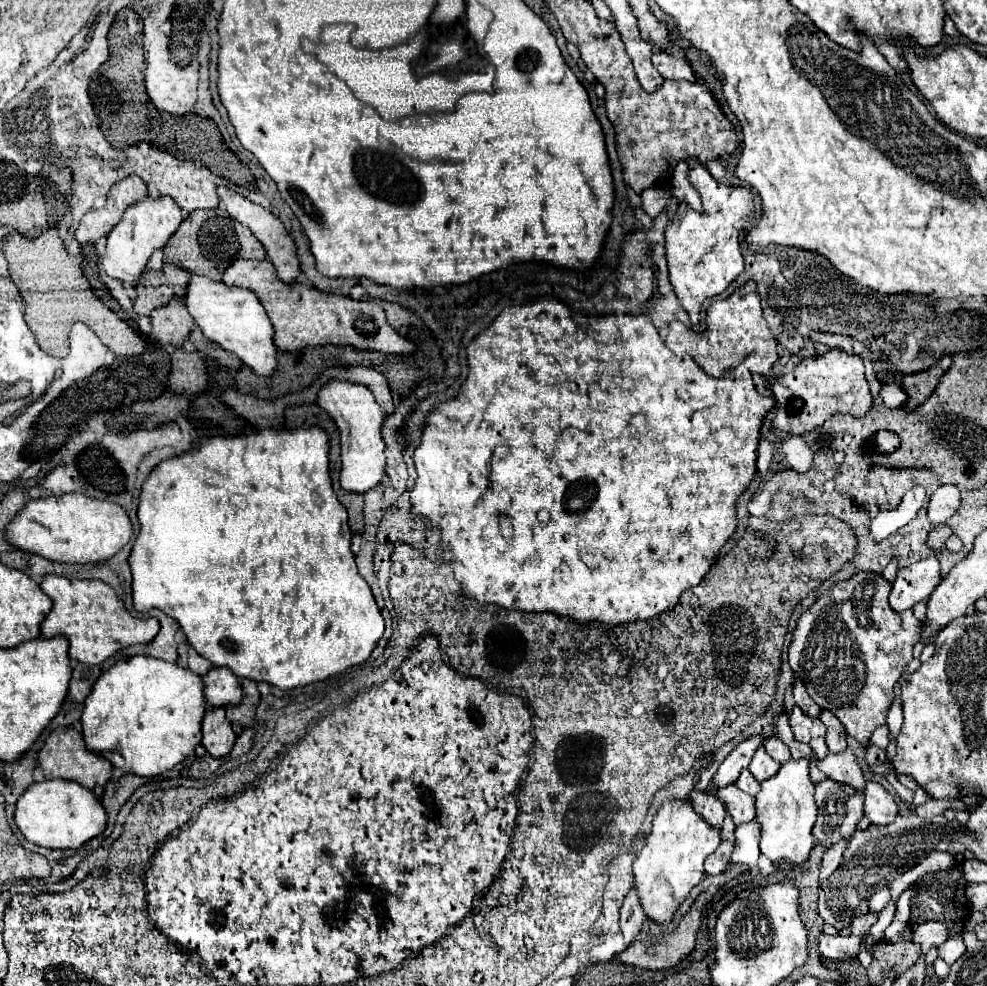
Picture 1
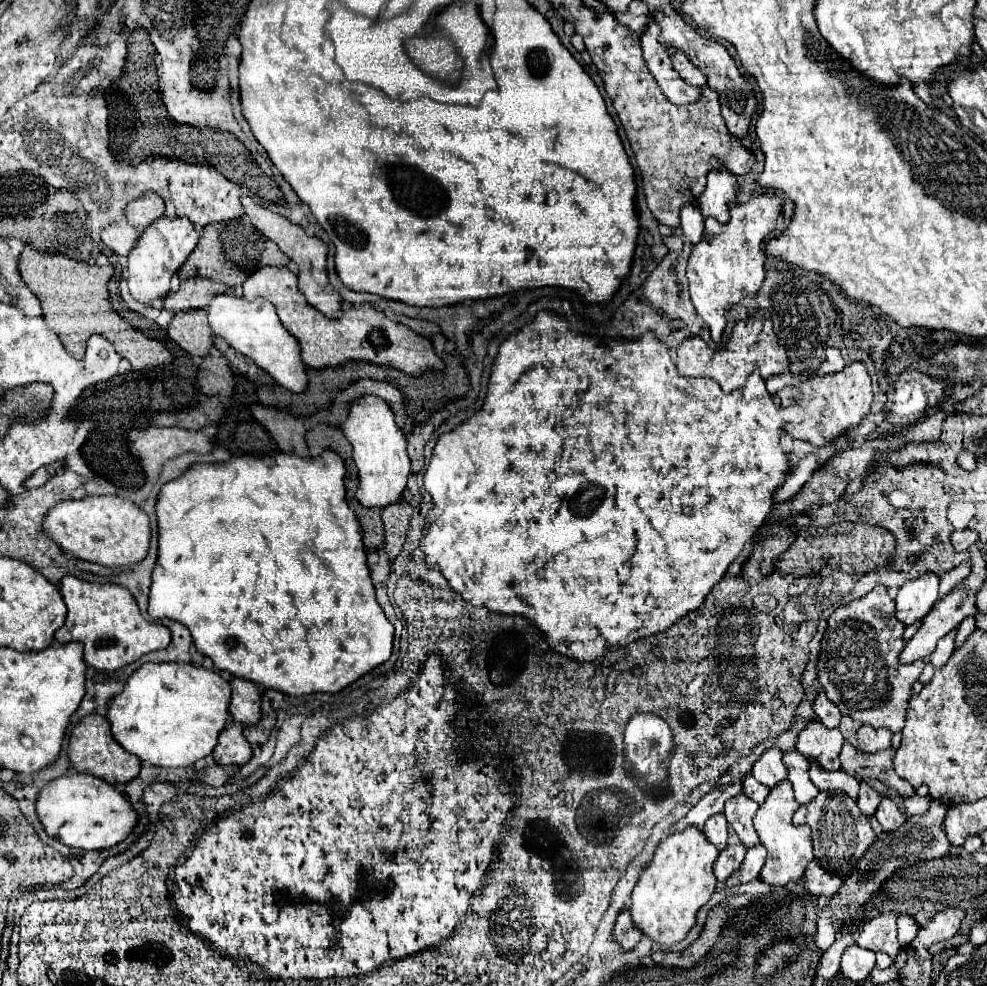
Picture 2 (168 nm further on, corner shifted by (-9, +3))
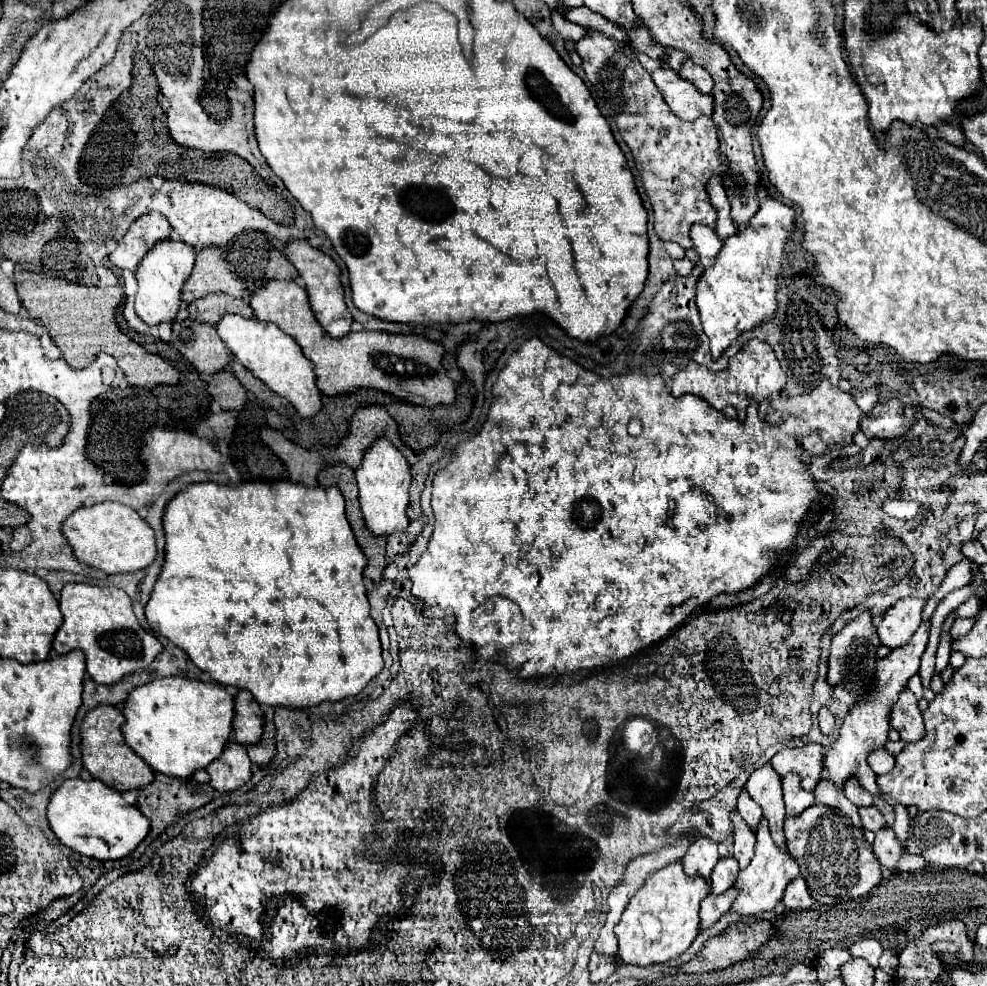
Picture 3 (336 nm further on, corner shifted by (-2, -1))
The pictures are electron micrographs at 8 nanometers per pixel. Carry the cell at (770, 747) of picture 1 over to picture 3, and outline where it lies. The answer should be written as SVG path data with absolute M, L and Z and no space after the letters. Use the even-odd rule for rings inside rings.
M796 773L782 779L782 791L786 803L786 817L796 817L804 809L814 805L814 793L800 789L800 777L796 777Z

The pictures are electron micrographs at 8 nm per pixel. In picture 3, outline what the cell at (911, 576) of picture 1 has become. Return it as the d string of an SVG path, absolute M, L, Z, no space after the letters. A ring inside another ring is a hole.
M910 597L898 601L892 609L888 609L888 613L884 613L882 617L882 623L876 625L876 635L880 637L880 643L890 649L896 649L906 641L910 641L910 637L922 623L920 617L922 607L924 601L916 601Z

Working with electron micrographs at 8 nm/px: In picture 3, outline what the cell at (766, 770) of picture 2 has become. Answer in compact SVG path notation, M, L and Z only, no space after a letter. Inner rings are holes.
M770 763L764 767L756 769L748 783L746 783L748 795L762 807L764 819L768 821L768 829L772 833L772 839L778 847L784 847L786 837L784 837L784 801L782 801L782 781L780 775L772 769Z

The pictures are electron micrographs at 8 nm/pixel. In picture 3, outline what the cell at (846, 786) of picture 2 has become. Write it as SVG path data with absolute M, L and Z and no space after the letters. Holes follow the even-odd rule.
M820 781L820 785L816 785L816 789L814 789L814 797L816 797L816 801L822 803L822 805L830 805L830 807L840 809L846 817L852 819L852 823L854 823L858 829L864 829L864 827L862 827L862 821L860 821L860 817L858 817L856 805L852 805L852 803L844 797L844 791L842 791L842 789L836 789L836 787L834 787L832 783L828 783L828 781Z

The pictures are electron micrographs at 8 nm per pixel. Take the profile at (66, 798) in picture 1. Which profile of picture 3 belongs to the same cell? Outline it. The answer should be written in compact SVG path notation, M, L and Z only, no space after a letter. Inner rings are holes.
M66 779L48 803L48 821L62 845L98 861L130 855L150 831L150 821L136 807L126 805L116 789L98 779Z

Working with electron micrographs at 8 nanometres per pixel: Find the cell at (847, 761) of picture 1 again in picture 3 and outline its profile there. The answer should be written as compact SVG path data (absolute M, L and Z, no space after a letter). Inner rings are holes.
M876 807L858 809L858 813L860 813L860 819L862 819L862 823L864 823L864 827L866 827L868 831L878 833L880 829L884 829L884 827L886 827L886 821L884 821L882 813L880 813Z

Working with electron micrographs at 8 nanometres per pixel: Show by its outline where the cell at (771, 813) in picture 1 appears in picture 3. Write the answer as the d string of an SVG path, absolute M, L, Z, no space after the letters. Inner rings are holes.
M760 823L760 833L756 833L756 855L752 859L752 863L740 871L734 887L738 889L738 897L732 905L732 913L738 913L740 917L748 919L748 917L758 917L764 911L772 911L776 907L776 903L780 901L786 885L800 875L800 869L794 861L794 857L788 853L788 849L776 849L770 831L768 831L768 823Z

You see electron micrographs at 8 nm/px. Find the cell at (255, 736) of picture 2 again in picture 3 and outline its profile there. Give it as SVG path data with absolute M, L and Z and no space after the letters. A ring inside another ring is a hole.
M266 721L262 739L256 745L248 745L248 755L254 765L266 767L274 759L274 755L276 755L276 739L274 737L276 737L276 727L272 721Z

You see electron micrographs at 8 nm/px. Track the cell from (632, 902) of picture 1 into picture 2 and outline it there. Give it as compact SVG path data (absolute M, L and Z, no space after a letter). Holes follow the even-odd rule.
M627 909L621 911L619 917L617 917L617 923L615 923L615 935L617 935L617 941L621 943L621 947L623 947L625 951L633 949L633 947L639 943L639 939L643 937L641 929L635 927L633 917L631 917L631 913L629 913Z

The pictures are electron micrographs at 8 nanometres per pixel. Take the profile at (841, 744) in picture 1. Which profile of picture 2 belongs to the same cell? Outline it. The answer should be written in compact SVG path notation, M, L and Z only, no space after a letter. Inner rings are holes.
M843 741L839 759L841 759L843 771L851 773L859 781L865 777L875 777L887 783L889 787L897 789L903 797L913 797L915 795L913 785L909 781L899 779L899 775L893 769L893 755L895 755L893 749L879 751L879 753L861 753L855 747L851 747L849 741Z

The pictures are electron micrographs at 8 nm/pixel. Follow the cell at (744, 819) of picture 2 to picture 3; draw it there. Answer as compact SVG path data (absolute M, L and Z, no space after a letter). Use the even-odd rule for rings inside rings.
M734 811L732 821L734 821L734 859L738 861L740 869L746 869L754 857L756 837L748 829L748 825L744 825L744 821L740 821L740 813Z

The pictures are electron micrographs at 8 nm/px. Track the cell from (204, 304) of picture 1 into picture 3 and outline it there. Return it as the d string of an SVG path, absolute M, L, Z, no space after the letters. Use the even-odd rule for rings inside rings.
M228 315L216 325L222 341L234 353L234 357L252 371L254 377L264 381L274 393L288 399L302 417L314 417L320 411L320 389L316 387L316 373L310 359L304 357L300 345L280 331L272 323L258 319L244 319L240 315Z

